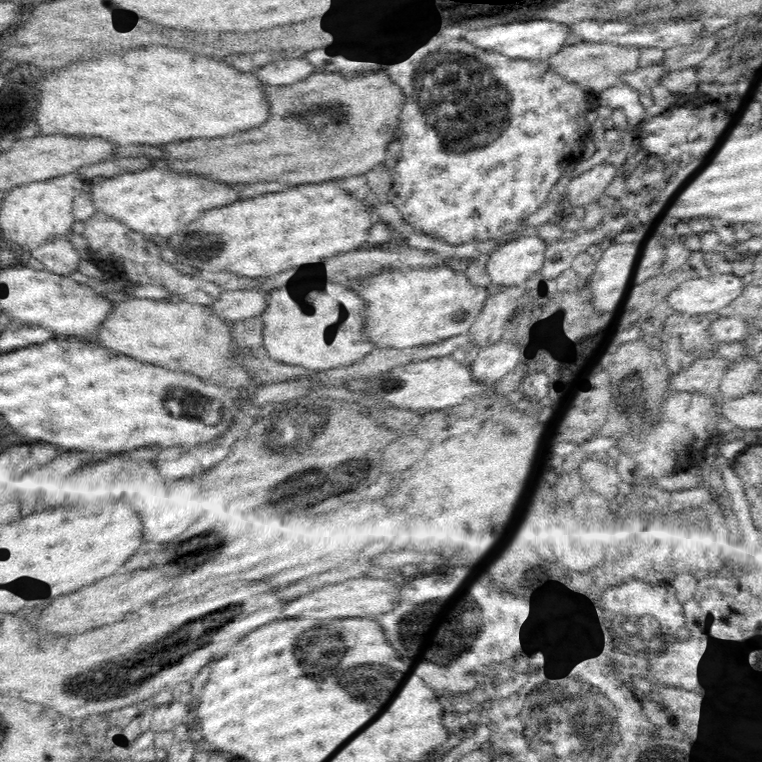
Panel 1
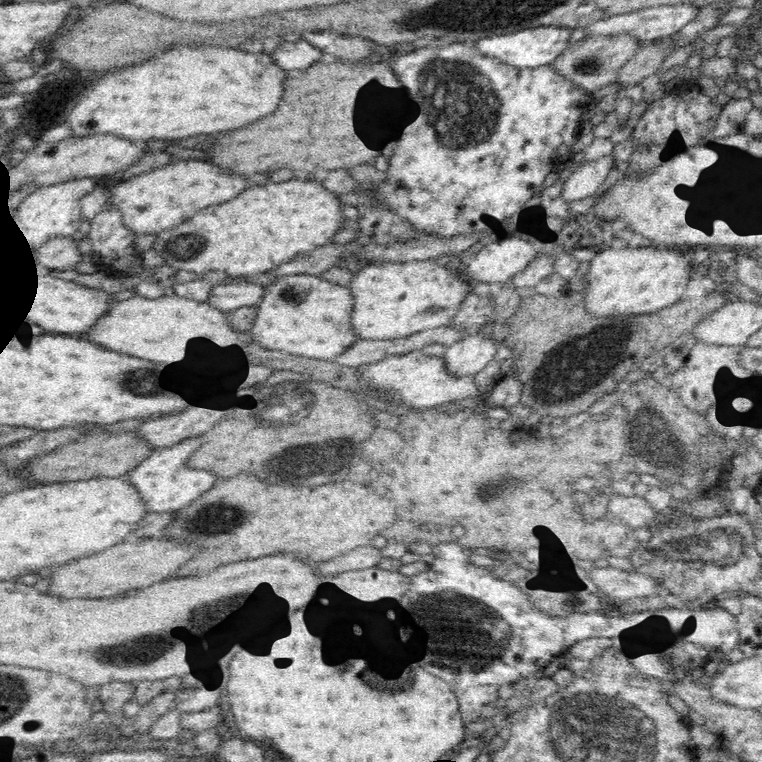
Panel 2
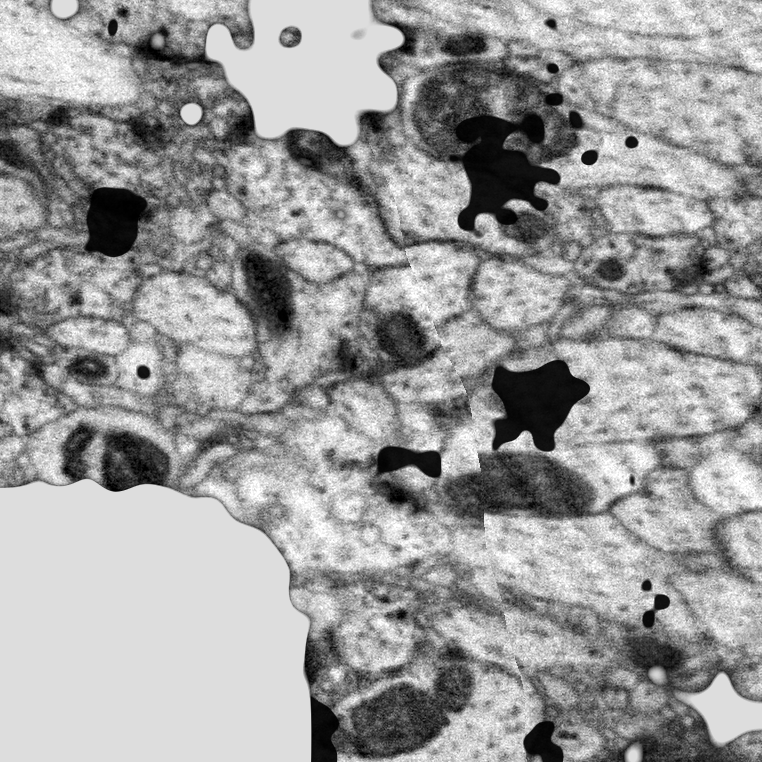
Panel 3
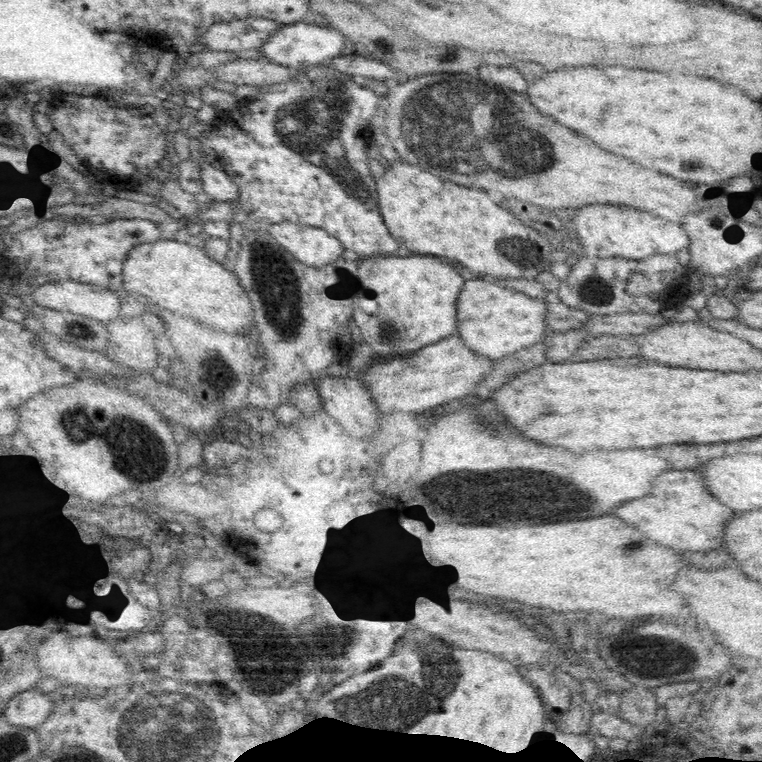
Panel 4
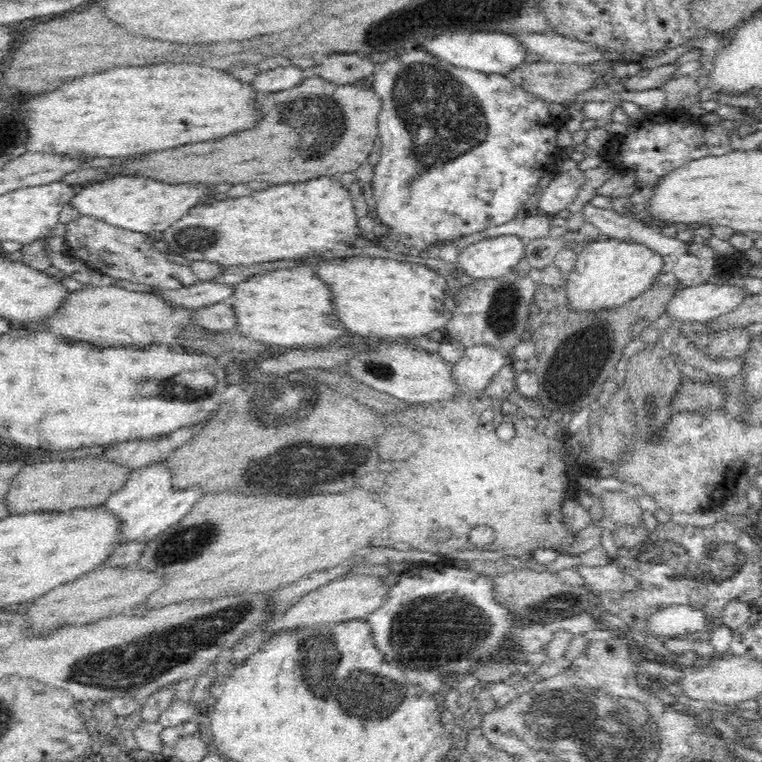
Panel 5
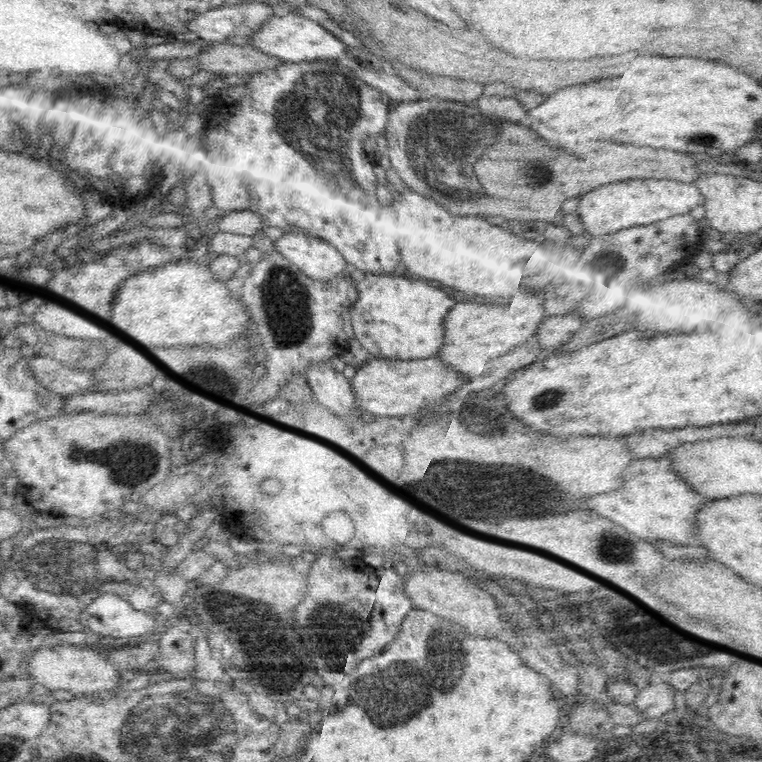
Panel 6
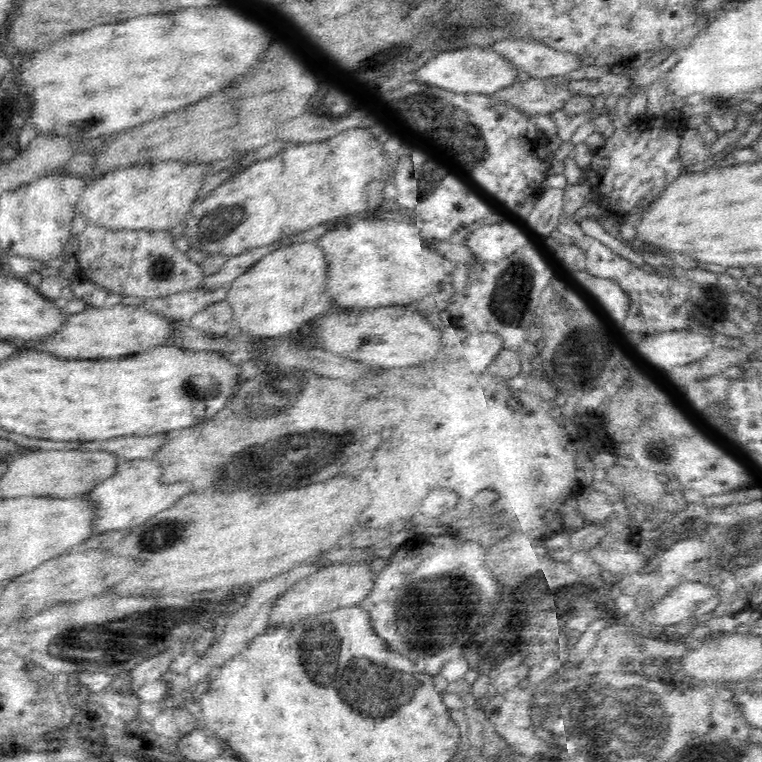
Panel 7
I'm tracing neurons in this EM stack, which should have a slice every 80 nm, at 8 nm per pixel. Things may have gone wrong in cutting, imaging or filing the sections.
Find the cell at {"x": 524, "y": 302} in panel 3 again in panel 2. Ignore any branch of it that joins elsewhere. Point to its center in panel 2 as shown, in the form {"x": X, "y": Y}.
{"x": 304, "y": 317}

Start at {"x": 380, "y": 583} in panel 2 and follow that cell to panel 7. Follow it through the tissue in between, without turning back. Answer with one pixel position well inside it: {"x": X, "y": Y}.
{"x": 332, "y": 587}

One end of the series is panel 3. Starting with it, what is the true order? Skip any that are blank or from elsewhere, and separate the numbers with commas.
3, 4, 6, 7, 5, 1, 2

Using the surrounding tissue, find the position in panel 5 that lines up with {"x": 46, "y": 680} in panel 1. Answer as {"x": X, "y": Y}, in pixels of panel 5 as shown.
{"x": 60, "y": 663}

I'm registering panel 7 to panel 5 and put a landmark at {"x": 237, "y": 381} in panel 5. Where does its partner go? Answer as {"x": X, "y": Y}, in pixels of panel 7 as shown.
{"x": 238, "y": 379}

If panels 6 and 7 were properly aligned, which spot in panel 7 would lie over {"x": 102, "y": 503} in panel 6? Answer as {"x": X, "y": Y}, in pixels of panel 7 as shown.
{"x": 692, "y": 485}

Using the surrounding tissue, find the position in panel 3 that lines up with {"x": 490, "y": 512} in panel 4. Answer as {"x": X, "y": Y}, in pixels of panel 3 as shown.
{"x": 496, "y": 495}

